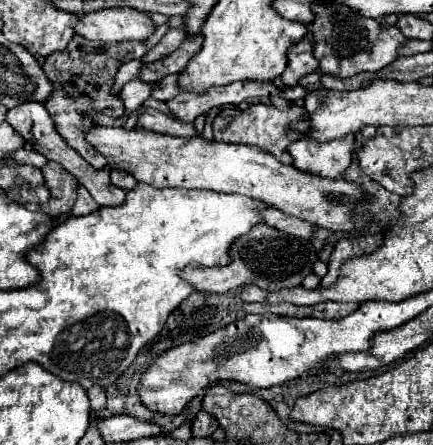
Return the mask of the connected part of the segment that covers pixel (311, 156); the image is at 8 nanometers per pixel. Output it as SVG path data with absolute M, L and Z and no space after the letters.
M346 135L328 143L314 143L312 139L304 137L294 141L288 147L288 153L292 155L292 165L296 169L318 177L338 179L352 161L352 149L354 135Z

